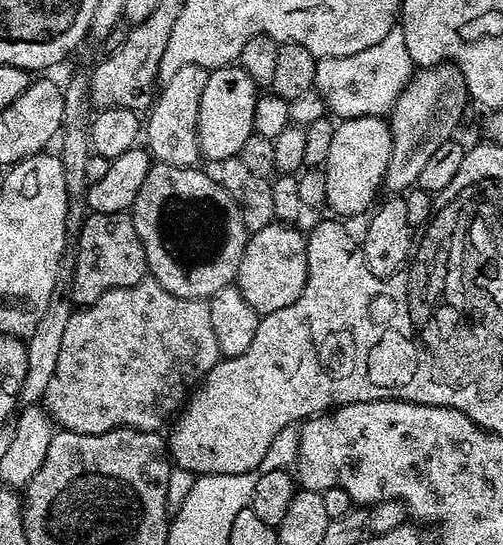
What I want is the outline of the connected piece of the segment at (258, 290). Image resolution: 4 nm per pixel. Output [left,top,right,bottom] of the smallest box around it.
[234,220,307,316]

